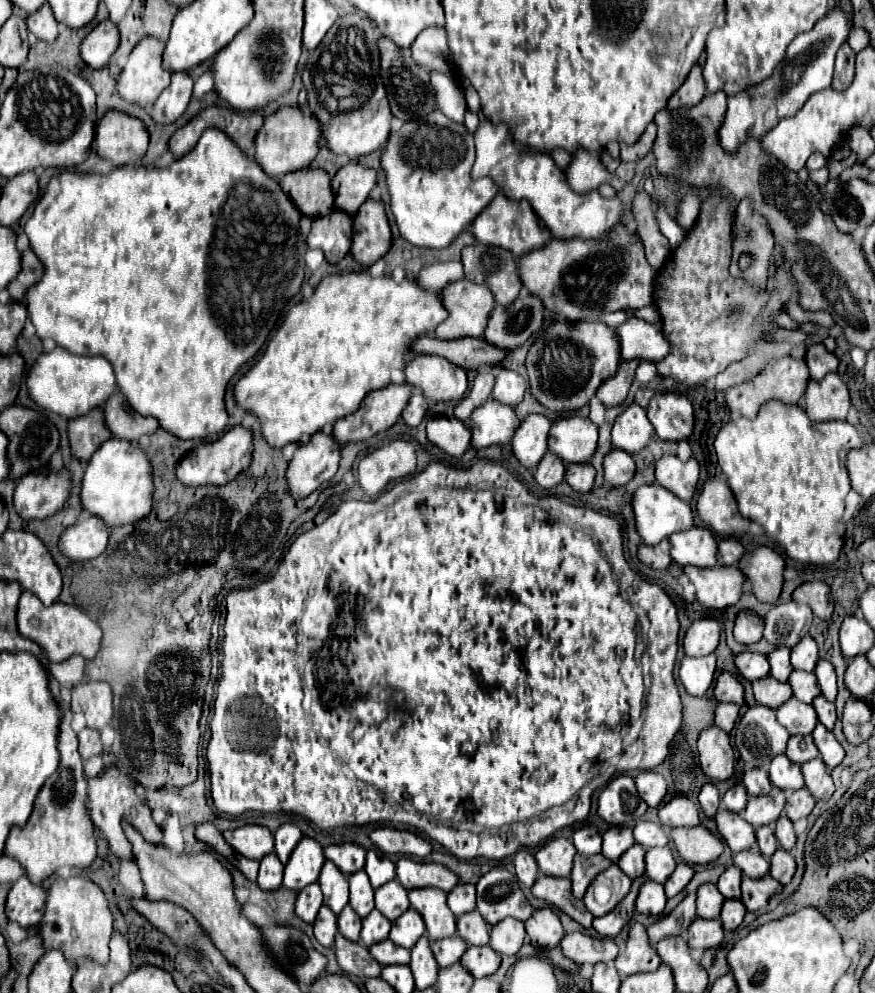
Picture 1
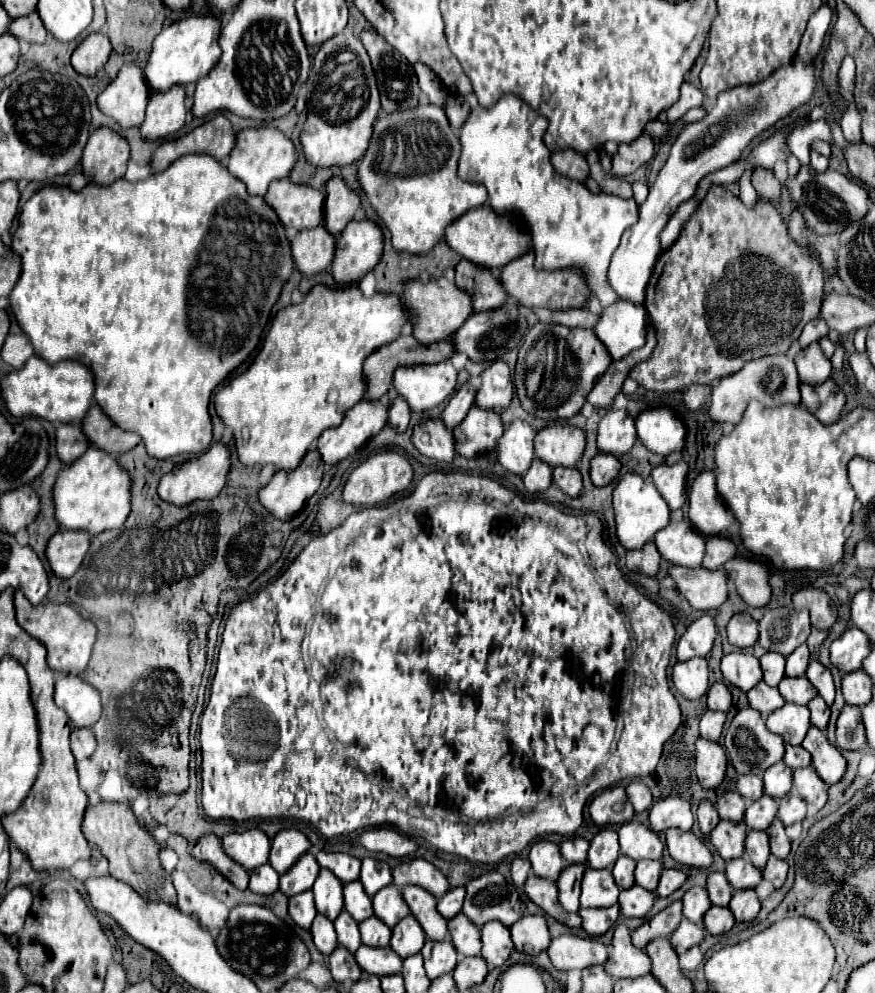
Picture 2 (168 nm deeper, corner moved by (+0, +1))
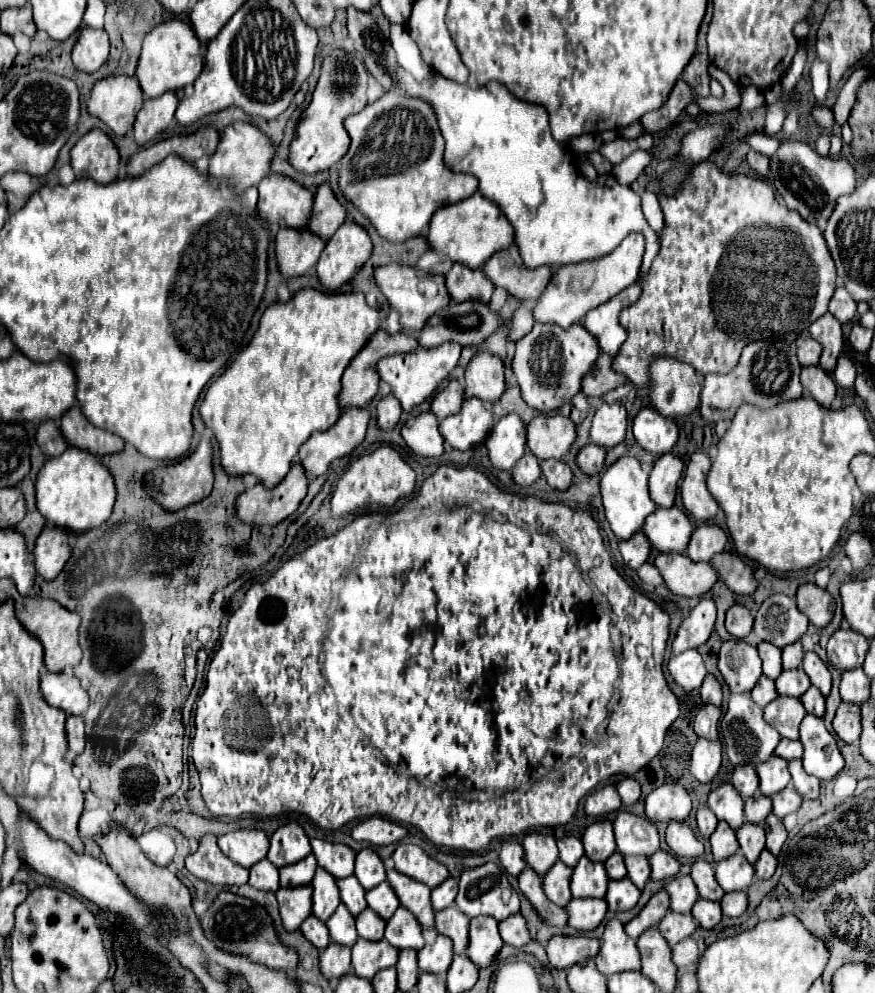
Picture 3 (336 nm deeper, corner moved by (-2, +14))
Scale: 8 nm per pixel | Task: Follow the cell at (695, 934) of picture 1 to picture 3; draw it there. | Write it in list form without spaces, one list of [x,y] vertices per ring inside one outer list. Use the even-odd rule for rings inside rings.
[[[668,912],[658,924],[658,930],[662,932],[662,936],[670,946],[676,946],[680,940],[694,934],[696,928],[698,926],[690,914],[676,914],[676,912]]]

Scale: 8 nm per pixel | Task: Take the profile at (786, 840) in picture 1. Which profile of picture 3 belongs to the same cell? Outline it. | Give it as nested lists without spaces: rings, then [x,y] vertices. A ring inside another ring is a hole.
[[[770,814],[766,818],[766,850],[770,850],[774,856],[778,856],[784,840],[786,840],[786,828],[782,824],[780,818],[776,818],[774,814]]]

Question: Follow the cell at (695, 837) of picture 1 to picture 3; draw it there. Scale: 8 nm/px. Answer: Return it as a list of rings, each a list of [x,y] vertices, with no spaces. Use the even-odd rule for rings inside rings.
[[[670,822],[666,828],[666,844],[678,858],[698,858],[704,854],[702,842],[684,822]]]

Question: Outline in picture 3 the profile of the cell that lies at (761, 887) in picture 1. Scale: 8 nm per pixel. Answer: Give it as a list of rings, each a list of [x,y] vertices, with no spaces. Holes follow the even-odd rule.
[[[728,892],[728,894],[724,894],[724,898],[720,900],[720,908],[722,908],[722,914],[728,916],[728,918],[740,916],[748,908],[746,892]]]

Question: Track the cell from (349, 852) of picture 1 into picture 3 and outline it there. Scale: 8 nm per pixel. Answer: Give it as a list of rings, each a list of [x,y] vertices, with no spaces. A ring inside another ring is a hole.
[[[312,840],[312,854],[318,860],[318,866],[332,874],[336,880],[348,878],[354,874],[354,856],[356,852],[344,844],[332,844],[324,840]]]

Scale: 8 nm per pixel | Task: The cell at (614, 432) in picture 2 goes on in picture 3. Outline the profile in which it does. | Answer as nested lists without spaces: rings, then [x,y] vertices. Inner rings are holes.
[[[604,402],[594,414],[594,420],[590,426],[590,440],[596,446],[610,450],[624,440],[626,426],[628,426],[626,408],[620,402],[616,402],[616,404]]]

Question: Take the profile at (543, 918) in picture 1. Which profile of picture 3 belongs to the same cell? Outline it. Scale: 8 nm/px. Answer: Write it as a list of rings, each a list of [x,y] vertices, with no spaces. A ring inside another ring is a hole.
[[[522,914],[508,916],[504,922],[498,924],[498,930],[500,930],[504,944],[510,944],[514,948],[520,948],[532,940],[526,930],[526,920],[522,918]]]

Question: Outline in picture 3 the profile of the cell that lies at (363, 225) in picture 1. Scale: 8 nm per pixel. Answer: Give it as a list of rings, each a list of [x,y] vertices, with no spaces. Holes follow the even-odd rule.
[[[350,222],[336,230],[336,234],[326,242],[320,260],[316,264],[318,280],[324,288],[336,290],[362,268],[362,264],[372,254],[372,242],[364,228]]]

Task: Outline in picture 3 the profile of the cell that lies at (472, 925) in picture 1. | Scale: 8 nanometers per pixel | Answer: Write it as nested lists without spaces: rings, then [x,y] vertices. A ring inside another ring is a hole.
[[[456,906],[440,910],[434,916],[434,930],[452,940],[454,954],[464,954],[466,952],[468,924],[470,924],[470,920],[464,918],[464,914],[460,914],[460,910],[456,910]]]

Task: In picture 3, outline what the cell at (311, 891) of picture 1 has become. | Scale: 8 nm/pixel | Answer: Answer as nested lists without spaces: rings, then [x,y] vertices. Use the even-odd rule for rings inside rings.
[[[296,886],[296,888],[280,888],[276,892],[276,900],[280,906],[282,926],[288,932],[300,928],[304,918],[310,916],[312,910],[312,886]]]

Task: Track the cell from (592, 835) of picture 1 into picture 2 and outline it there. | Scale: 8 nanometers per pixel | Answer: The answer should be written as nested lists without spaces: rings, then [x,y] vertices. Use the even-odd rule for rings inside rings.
[[[568,839],[560,845],[560,853],[568,863],[584,863],[586,855],[588,855],[588,847],[590,843],[586,839]]]

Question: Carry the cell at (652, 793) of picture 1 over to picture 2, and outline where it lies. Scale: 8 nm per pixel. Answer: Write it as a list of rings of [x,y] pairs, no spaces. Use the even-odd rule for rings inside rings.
[[[640,781],[628,783],[626,793],[628,793],[628,797],[630,797],[630,801],[632,801],[632,805],[634,805],[634,809],[638,813],[646,811],[652,805],[652,793],[650,793],[650,789],[644,783],[640,783]]]

